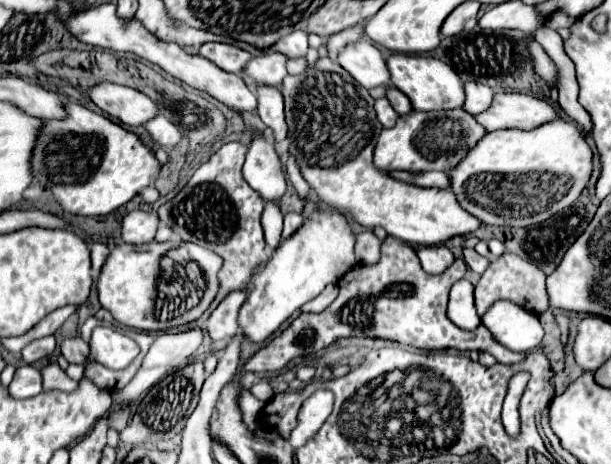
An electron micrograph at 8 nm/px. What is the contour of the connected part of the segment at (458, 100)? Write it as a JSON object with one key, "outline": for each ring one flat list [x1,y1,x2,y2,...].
{"outline":[[390,54,386,58,392,84,402,90,414,110,430,112,430,110,452,110,452,108,462,108,466,94,464,94,464,82,460,76,442,60,430,58,430,56,404,56,404,54]]}

